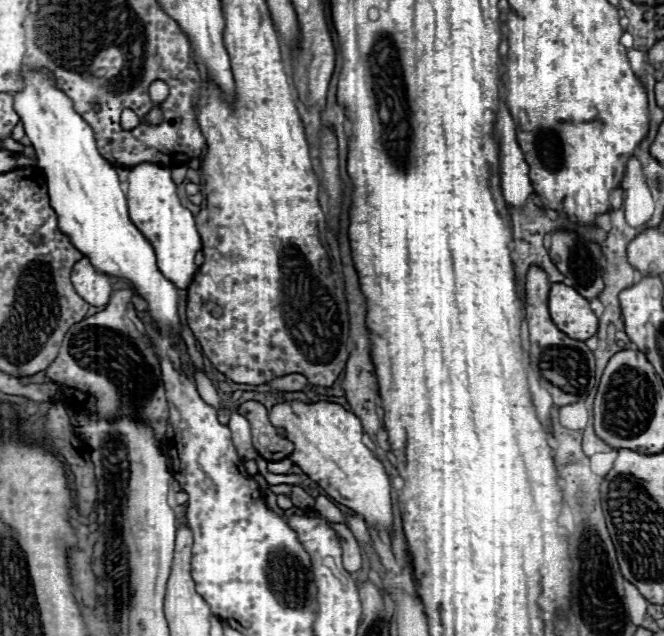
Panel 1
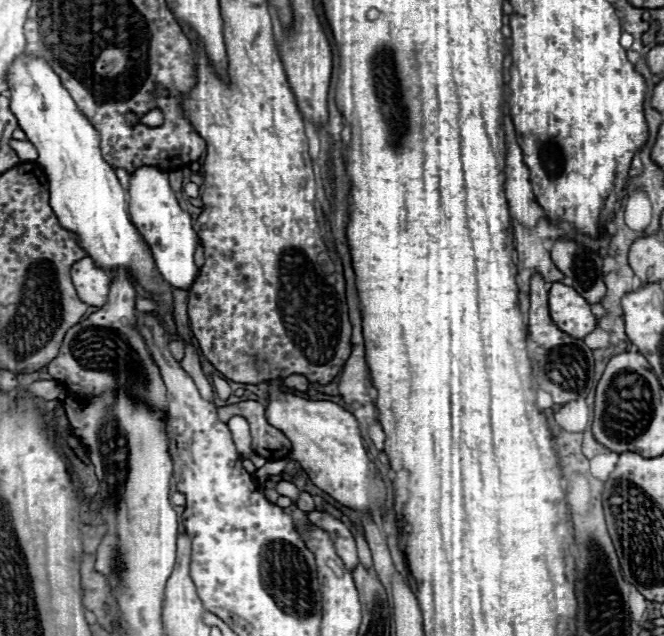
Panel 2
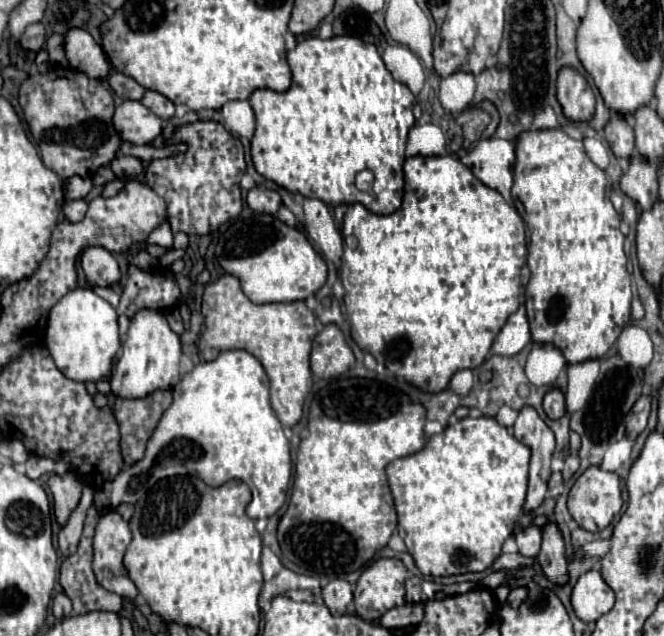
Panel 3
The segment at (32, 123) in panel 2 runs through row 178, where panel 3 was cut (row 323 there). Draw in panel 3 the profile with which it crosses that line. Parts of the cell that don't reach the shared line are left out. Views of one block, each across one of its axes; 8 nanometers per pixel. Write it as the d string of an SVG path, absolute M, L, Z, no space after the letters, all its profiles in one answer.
M90 288L68 292L48 316L46 348L58 370L76 382L98 382L112 376L112 362L120 350L118 314Z

